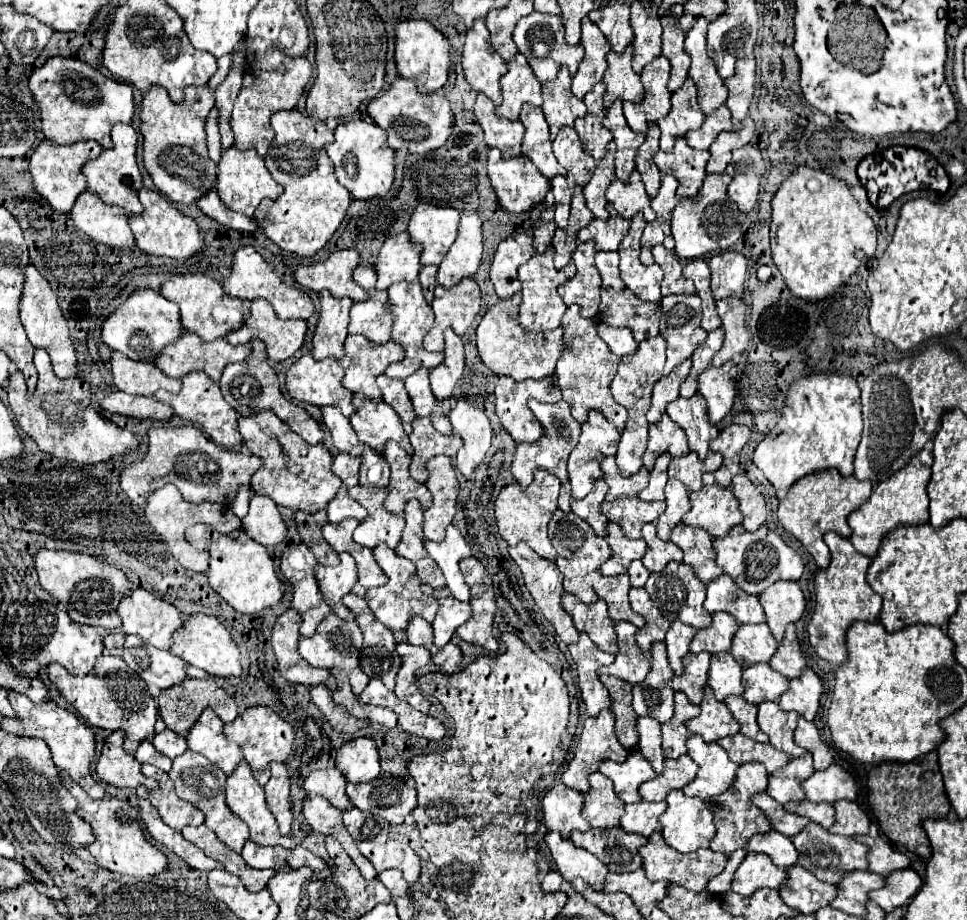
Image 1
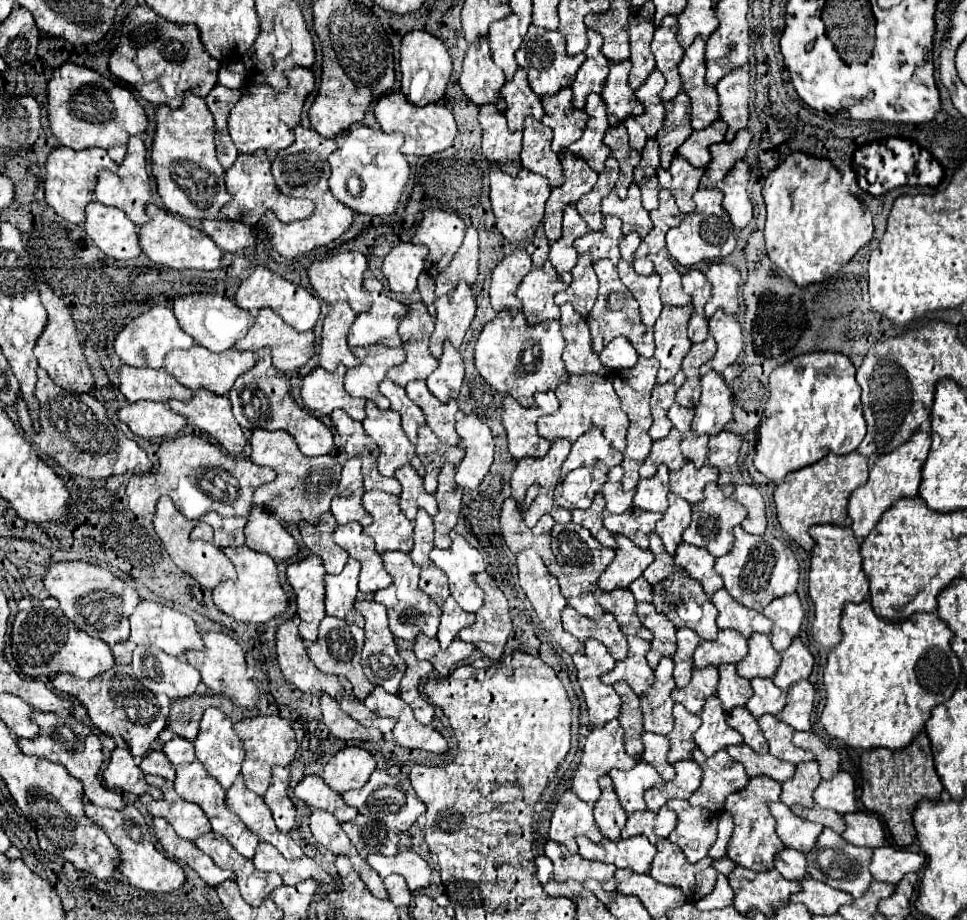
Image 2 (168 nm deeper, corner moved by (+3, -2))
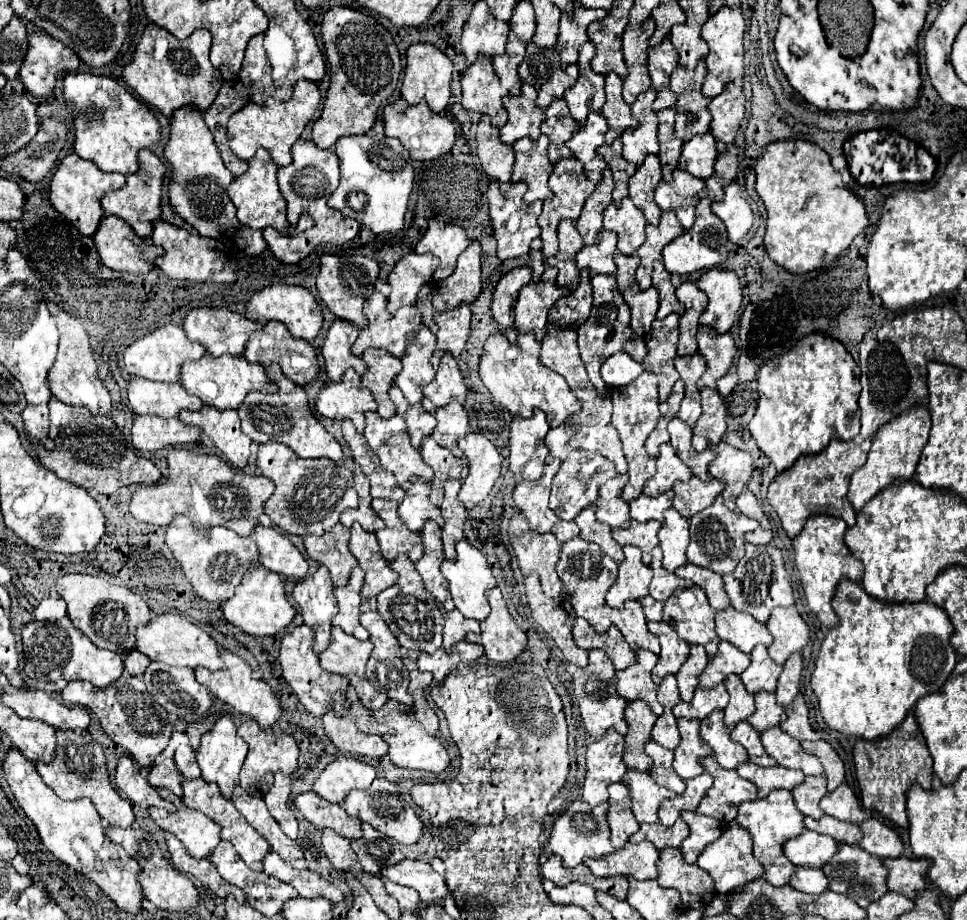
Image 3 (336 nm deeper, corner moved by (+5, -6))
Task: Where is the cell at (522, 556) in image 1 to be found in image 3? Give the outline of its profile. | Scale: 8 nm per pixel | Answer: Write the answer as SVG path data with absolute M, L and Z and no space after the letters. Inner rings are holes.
M536 573L526 577L526 597L528 597L532 617L556 641L564 657L576 667L588 665L588 651L576 647L572 639L572 625L576 621L576 615L572 613L572 605L562 599L546 597L542 593Z

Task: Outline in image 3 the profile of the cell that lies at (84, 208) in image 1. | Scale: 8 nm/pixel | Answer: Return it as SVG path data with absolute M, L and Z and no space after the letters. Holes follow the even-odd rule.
M106 215L100 221L100 227L94 235L94 245L108 269L134 275L150 273L156 257L164 253L154 243L138 239L132 227L116 215Z

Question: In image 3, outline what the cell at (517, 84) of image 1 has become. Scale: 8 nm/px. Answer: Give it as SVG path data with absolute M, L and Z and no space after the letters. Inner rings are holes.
M528 83L522 85L522 95L504 97L504 109L508 113L508 123L500 129L500 141L512 145L522 137L538 139L544 113L536 107L536 89Z

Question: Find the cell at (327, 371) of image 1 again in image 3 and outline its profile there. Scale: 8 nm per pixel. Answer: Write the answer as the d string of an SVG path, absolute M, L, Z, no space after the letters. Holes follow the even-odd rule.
M348 371L342 381L326 385L316 397L316 409L328 419L350 419L356 429L364 431L364 413L376 411L374 395L360 387L360 377Z

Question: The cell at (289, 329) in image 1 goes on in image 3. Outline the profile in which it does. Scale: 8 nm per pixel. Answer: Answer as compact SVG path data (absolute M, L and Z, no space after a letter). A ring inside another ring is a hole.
M268 321L260 331L254 331L250 335L250 341L246 345L244 357L250 363L258 363L258 365L268 365L268 363L278 363L284 371L286 377L290 377L294 383L298 385L306 385L318 379L320 373L320 365L314 353L314 347L308 341L302 339L294 339L290 335L290 331L280 323L280 321Z

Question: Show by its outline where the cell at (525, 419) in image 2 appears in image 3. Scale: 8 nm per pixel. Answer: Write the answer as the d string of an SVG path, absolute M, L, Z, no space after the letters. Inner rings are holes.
M534 409L530 419L514 417L510 423L510 471L526 481L536 481L542 477L544 459L548 449L544 445L544 435L550 425L540 409Z

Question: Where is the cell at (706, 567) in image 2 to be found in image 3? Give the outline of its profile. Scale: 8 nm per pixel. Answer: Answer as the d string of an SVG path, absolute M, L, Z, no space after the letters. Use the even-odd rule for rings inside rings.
M686 563L684 567L676 569L676 575L678 575L680 579L688 579L688 581L692 581L694 585L702 587L704 593L708 595L708 601L710 601L712 609L722 611L722 609L728 609L728 607L730 607L728 595L724 593L724 587L722 587L722 577L716 575L714 571L708 571L708 569L696 567L696 565L692 565L692 563Z

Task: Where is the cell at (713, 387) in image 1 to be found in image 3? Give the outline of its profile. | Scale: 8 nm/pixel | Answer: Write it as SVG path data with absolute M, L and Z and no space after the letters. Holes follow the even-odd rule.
M702 389L702 415L694 425L692 447L704 451L708 445L722 441L726 433L726 405L716 389Z

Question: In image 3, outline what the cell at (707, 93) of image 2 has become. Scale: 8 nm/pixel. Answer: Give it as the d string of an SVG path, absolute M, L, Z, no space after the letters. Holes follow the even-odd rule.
M700 61L694 69L676 67L670 77L670 89L678 95L676 101L676 125L674 135L684 143L694 135L708 133L710 129L710 99L702 95L700 87L706 77L706 63Z

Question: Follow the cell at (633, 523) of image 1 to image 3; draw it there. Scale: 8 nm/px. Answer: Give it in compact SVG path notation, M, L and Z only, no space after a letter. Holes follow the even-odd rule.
M630 521L630 527L624 529L624 527L616 527L612 529L612 535L614 539L620 543L620 545L634 545L638 547L642 553L642 561L646 565L650 565L650 551L654 547L658 547L658 531L660 531L660 523L658 521L648 521L648 523L638 523L638 521Z

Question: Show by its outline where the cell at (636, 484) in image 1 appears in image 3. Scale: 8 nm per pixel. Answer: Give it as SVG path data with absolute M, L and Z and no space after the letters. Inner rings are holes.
M616 475L600 487L596 501L596 519L610 527L628 527L628 503L622 499L622 489L628 483L628 475Z

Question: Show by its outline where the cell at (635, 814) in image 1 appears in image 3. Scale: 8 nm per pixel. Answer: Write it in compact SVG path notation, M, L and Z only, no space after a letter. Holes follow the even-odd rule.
M678 819L674 827L664 827L660 823L642 823L640 829L630 837L630 843L640 843L640 841L650 841L656 845L656 849L664 847L680 847L682 839L688 837L688 825Z

